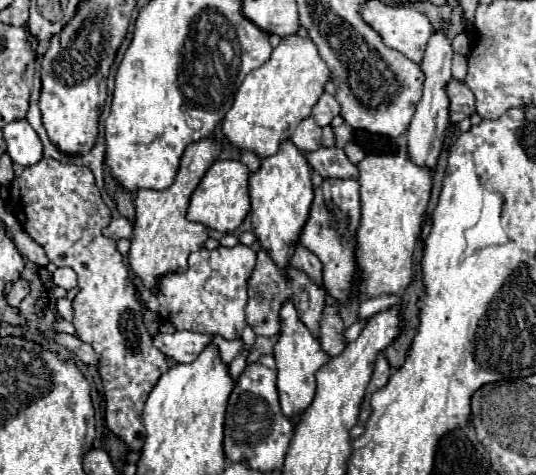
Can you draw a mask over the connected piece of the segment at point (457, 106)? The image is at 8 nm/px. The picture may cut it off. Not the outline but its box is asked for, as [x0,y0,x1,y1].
[447,80,475,124]

